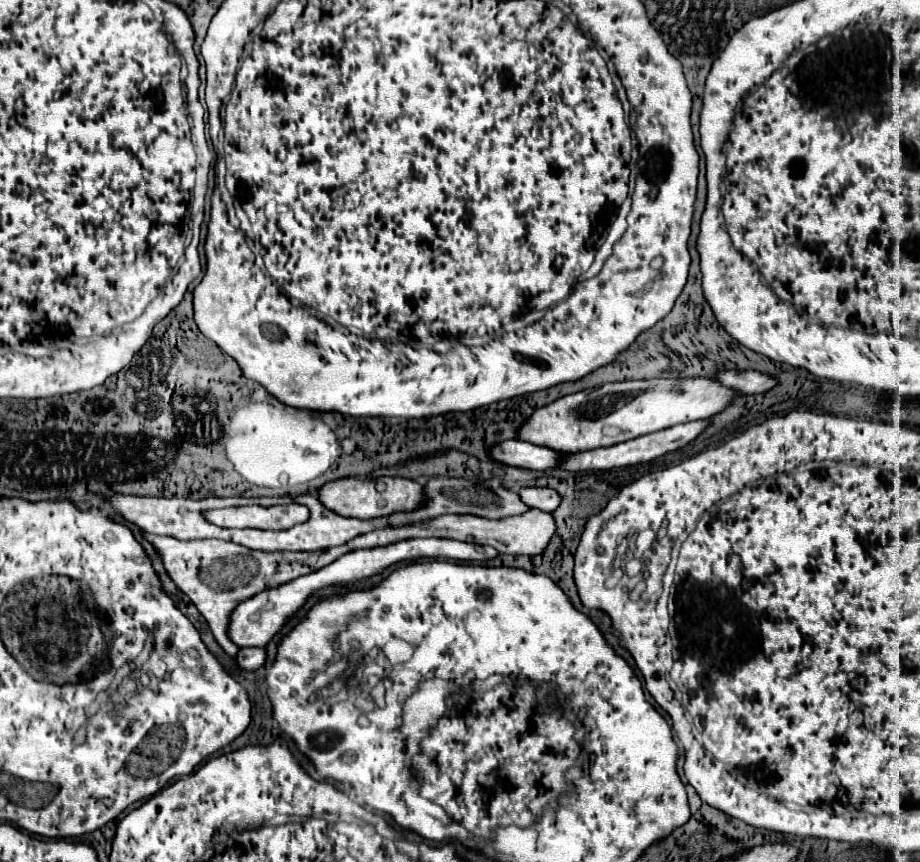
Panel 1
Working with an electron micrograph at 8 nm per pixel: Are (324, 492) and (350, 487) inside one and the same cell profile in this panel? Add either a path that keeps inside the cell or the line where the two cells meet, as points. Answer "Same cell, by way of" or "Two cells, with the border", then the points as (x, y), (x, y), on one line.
Same cell, by way of (337, 488)

